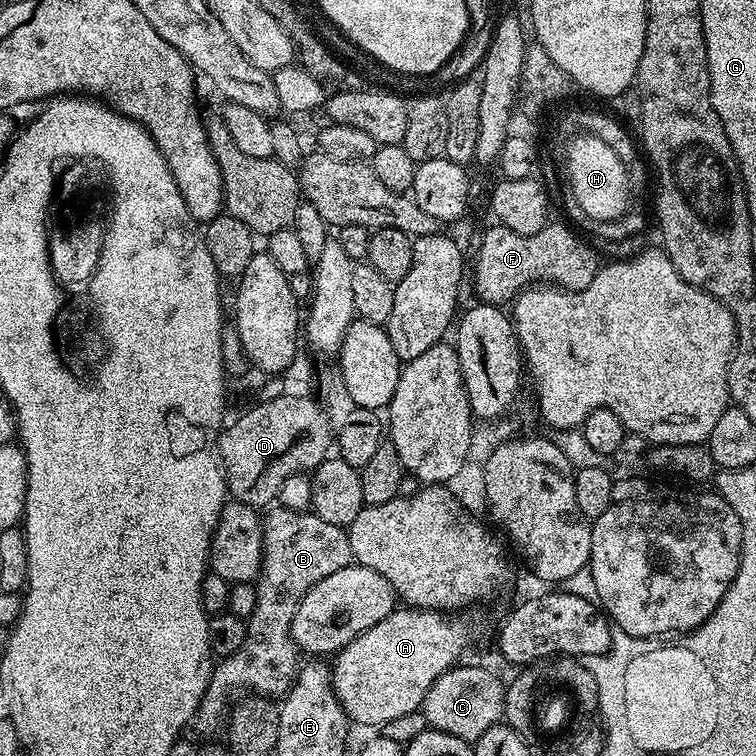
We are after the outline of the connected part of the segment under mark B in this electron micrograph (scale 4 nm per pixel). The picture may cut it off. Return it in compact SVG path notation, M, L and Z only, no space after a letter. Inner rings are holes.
M273 507L269 516L263 517L264 525L264 560L260 564L260 575L254 581L256 589L256 605L254 614L247 617L248 633L246 642L238 646L234 654L223 657L213 667L212 677L206 686L206 694L202 698L200 708L196 715L192 717L191 727L196 728L197 737L208 738L211 732L216 732L220 728L220 723L225 723L230 712L228 704L228 692L244 692L240 694L255 694L260 698L280 698L292 686L293 679L298 671L296 656L298 649L292 641L292 616L296 612L296 607L302 602L304 595L309 592L314 585L322 582L334 570L342 570L353 563L348 533L345 529L334 526L334 522L322 522L315 512L295 512L289 508Z

